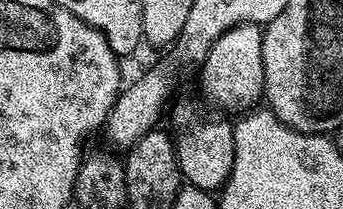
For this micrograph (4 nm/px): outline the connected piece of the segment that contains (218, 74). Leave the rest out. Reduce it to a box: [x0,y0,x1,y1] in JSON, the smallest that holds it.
[201,25,265,115]

